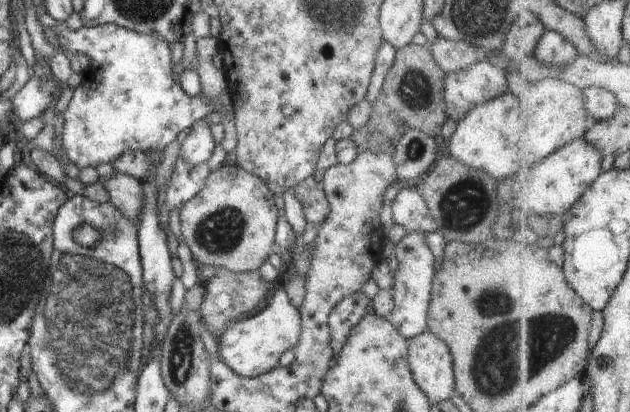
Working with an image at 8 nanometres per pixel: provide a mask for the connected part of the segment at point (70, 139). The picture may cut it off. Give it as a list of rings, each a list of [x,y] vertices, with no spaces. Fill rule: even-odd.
[[[113,22],[94,23],[72,31],[66,24],[52,28],[60,44],[88,58],[84,82],[72,90],[62,107],[63,150],[78,169],[112,163],[123,153],[162,153],[180,132],[187,132],[212,110],[201,96],[188,96],[174,76],[171,46],[157,35],[130,31]]]

